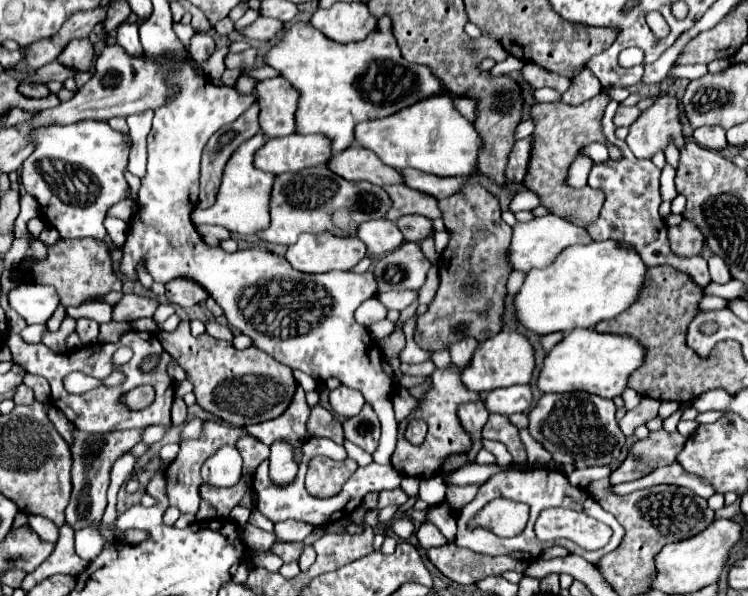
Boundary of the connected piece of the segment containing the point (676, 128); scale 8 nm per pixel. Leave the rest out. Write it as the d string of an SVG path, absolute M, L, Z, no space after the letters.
M670 95L656 99L628 129L626 143L638 159L652 159L654 153L664 151L668 143L674 143L678 149L684 147L678 99Z

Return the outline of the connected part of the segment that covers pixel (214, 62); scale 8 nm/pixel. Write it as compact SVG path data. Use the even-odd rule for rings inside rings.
M226 47L224 49L218 49L210 59L208 59L208 63L202 63L202 69L204 69L204 73L208 75L208 77L212 77L212 79L218 79L218 77L222 77L222 73L224 73L224 55L226 55Z

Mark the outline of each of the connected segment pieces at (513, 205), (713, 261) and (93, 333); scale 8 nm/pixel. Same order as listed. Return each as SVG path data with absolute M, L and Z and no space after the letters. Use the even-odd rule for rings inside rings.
M522 191L522 193L516 193L516 197L512 199L510 203L510 209L516 213L516 211L524 211L524 209L534 209L536 203L534 203L534 195L530 191Z
M712 255L712 257L708 259L708 265L710 265L712 281L716 281L716 283L728 283L728 281L732 279L732 275L730 275L728 265L724 263L724 259L720 259L720 257Z
M80 317L78 319L78 325L76 325L76 331L80 335L80 341L84 345L88 343L96 343L96 337L98 337L98 323L94 319L84 319Z

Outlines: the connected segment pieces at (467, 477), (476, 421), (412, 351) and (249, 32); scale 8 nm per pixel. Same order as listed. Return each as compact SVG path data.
M470 463L466 467L460 467L454 475L450 475L448 485L482 485L488 481L494 473L498 473L502 467L500 465L478 465Z
M482 401L462 403L462 405L458 407L458 419L460 419L460 423L464 425L464 429L466 429L466 431L472 435L472 439L474 439L472 453L468 453L470 461L474 461L476 453L478 453L480 447L482 447L482 435L480 435L480 433L482 433L484 423L488 421L488 411L486 411L486 407L484 407Z
M414 315L412 320L409 321L412 327L406 325L406 329L408 329L408 345L406 345L406 349L402 351L402 355L400 355L400 361L406 361L406 363L424 363L424 361L432 359L432 351L424 351L424 349L416 347L416 343L414 343L416 320L417 315Z
M258 17L248 29L242 31L242 35L248 39L248 41L254 41L254 43L268 43L270 39L274 39L280 31L282 31L284 23L280 23L278 19L272 19L272 17Z

